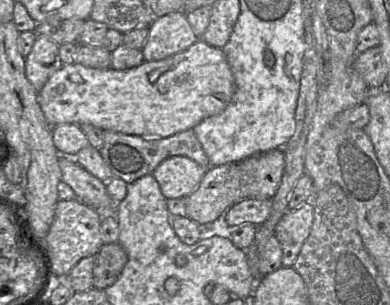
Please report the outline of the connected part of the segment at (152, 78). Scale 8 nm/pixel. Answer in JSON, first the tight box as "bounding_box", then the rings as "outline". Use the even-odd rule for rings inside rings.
{"bounding_box":[37,39,234,138],"outline":[[[198,39],[182,52],[162,60],[143,61],[127,70],[63,64],[37,93],[37,101],[51,126],[91,124],[142,138],[166,138],[222,112],[234,91],[234,77],[223,49]]]}

